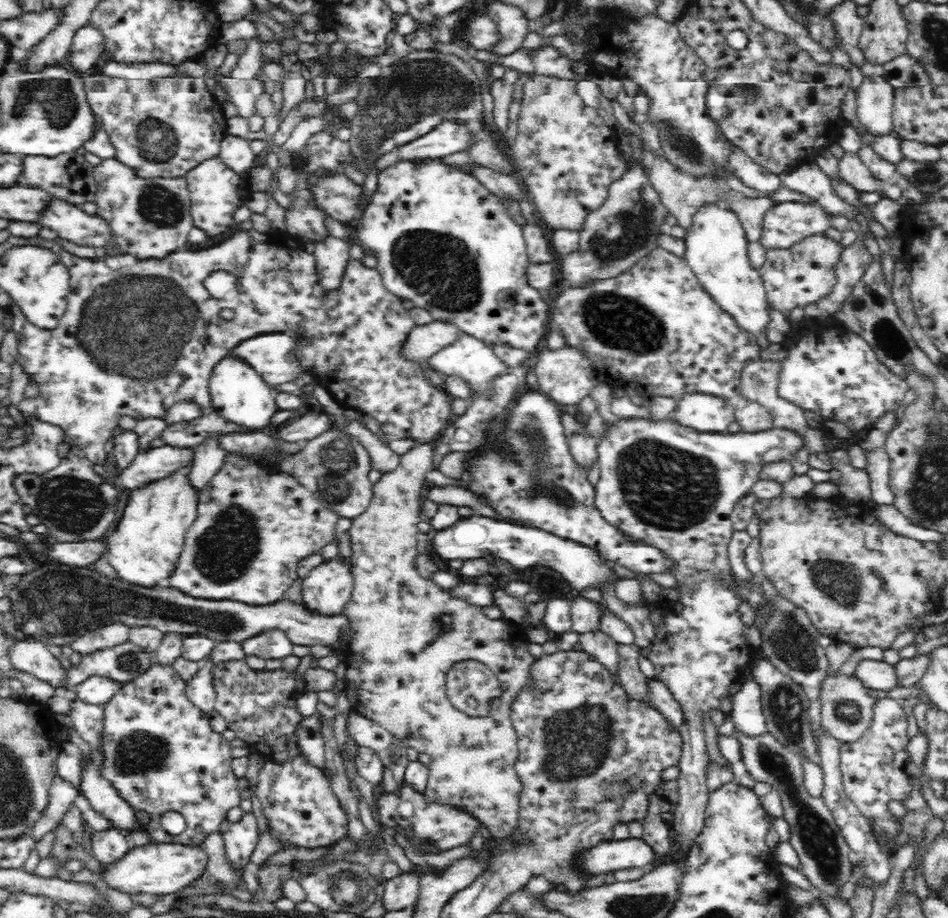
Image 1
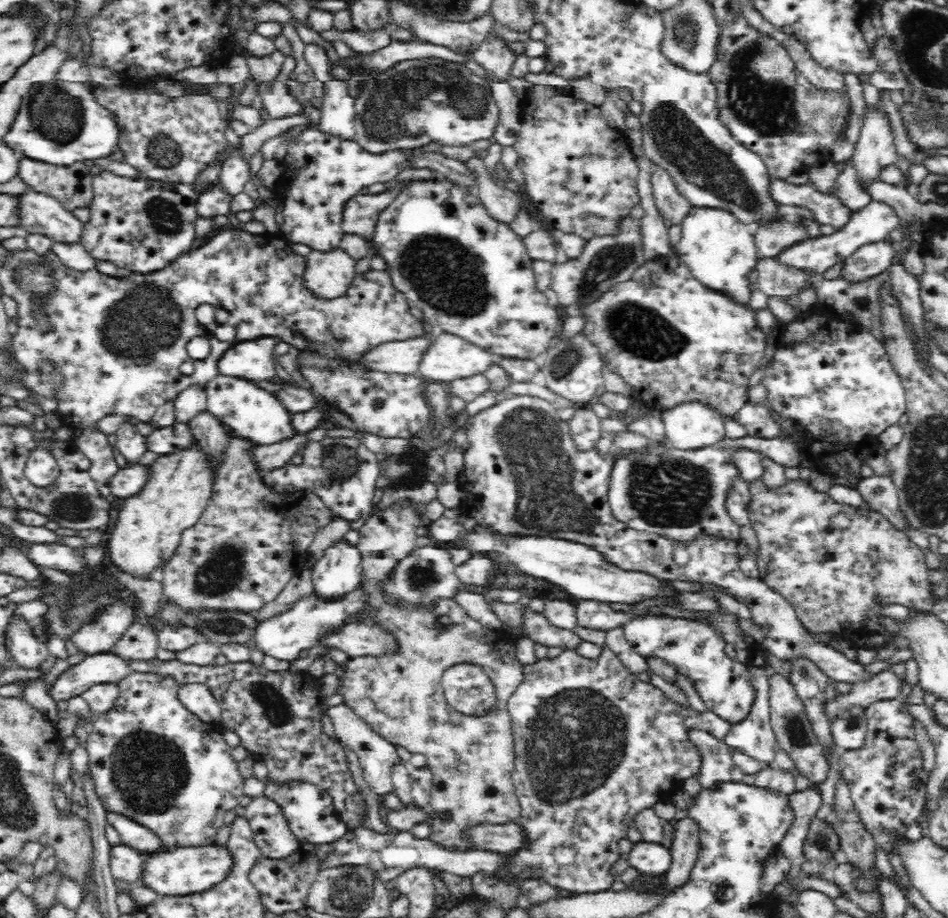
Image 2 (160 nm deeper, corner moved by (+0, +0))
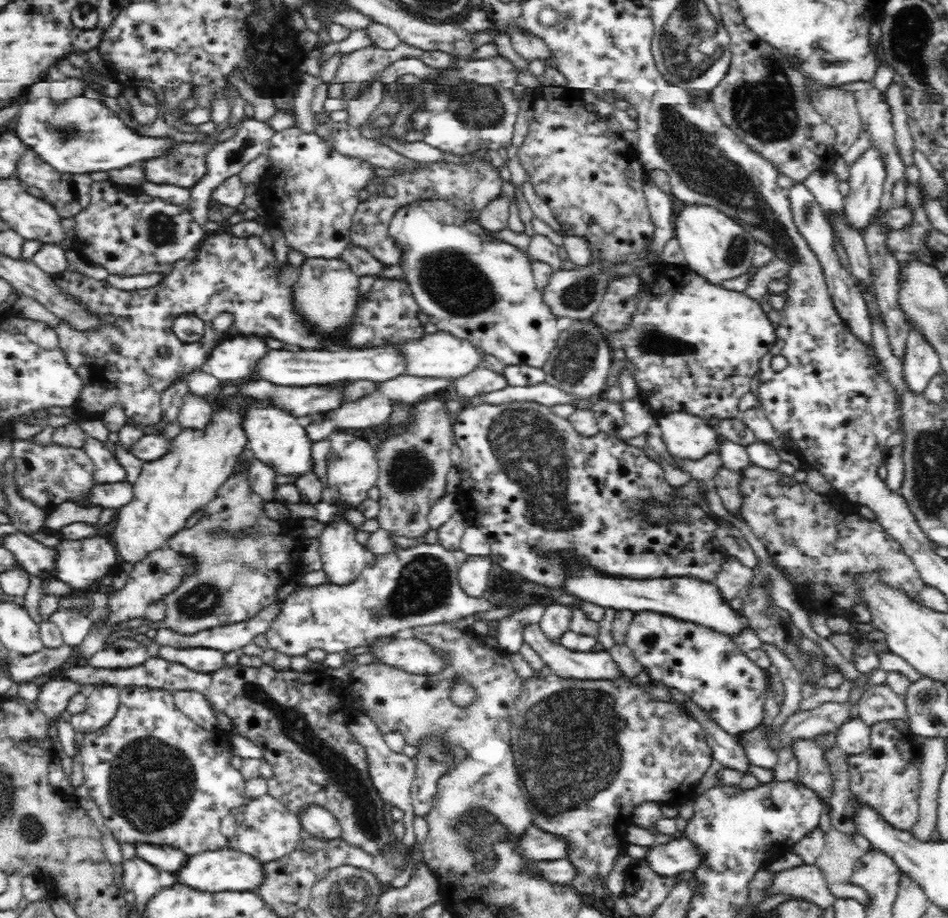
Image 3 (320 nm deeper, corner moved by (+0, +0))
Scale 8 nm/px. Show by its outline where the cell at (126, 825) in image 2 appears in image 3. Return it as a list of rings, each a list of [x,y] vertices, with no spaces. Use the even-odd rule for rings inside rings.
[[[134,843],[138,857],[150,862],[159,870],[164,870],[170,874],[183,865],[186,853],[178,848],[154,843]]]

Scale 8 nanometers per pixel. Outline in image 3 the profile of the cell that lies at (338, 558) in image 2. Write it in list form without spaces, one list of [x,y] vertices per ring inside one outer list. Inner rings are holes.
[[[344,518],[326,524],[319,537],[322,572],[328,583],[346,586],[366,568],[369,555],[355,538],[356,529]]]

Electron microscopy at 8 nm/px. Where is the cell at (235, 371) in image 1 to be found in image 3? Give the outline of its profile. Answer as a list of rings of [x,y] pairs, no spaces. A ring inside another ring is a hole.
[[[237,392],[228,396],[217,396],[217,404],[226,410],[241,414],[241,427],[247,438],[247,446],[254,451],[254,456],[277,470],[277,475],[293,476],[296,479],[312,471],[310,445],[312,440],[307,437],[303,420],[291,415],[284,409]]]

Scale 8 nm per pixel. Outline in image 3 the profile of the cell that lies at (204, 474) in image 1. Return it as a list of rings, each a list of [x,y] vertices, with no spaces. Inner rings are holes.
[[[189,392],[184,396],[184,404],[178,414],[181,429],[206,430],[212,422],[212,414],[215,412],[215,404],[206,402],[199,396],[192,396]]]

